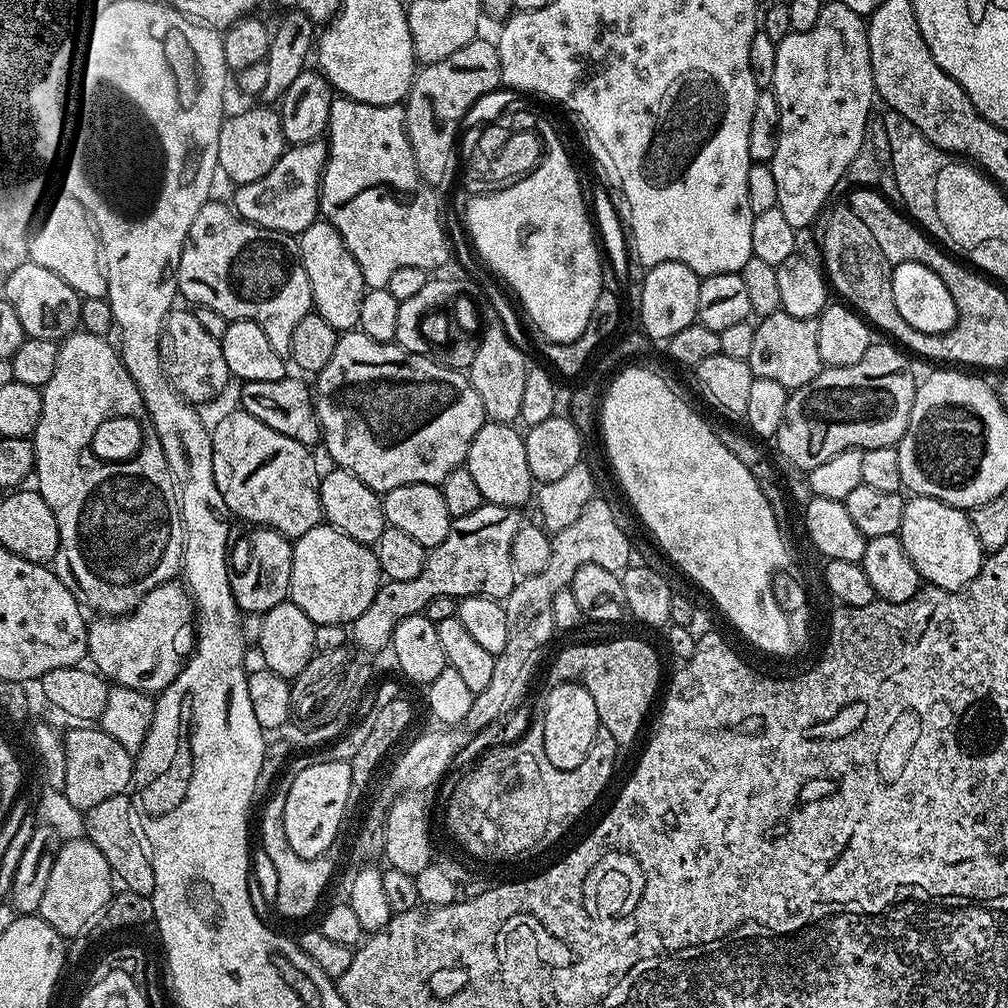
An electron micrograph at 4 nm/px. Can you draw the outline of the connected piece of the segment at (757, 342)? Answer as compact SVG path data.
M783 310L763 317L756 324L754 343L747 361L755 378L770 378L770 382L778 382L778 386L789 390L806 386L825 367L818 354L818 319L794 318L794 314L786 314Z

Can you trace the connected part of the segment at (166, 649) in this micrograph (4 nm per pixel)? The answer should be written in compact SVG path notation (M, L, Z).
M180 582L154 586L138 607L123 616L101 615L88 624L87 659L93 660L95 671L113 685L139 692L163 692L184 668L193 647L194 605L187 587Z

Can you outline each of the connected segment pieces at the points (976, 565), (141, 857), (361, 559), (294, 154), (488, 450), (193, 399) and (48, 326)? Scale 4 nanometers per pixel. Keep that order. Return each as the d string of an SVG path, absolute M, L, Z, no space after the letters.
M913 495L905 499L898 535L921 581L933 588L959 592L976 579L986 563L986 553L978 542L978 534L974 534L971 515L963 508L929 496Z
M121 794L114 798L106 798L106 802L98 802L98 806L87 809L83 816L83 835L90 842L94 842L94 846L98 846L98 850L102 850L102 858L106 858L113 877L119 883L121 880L124 883L121 885L127 891L151 896L156 889L154 886L154 866L144 842L144 833L140 831L137 805L127 795Z
M321 522L314 530L295 537L290 570L291 603L298 605L313 624L343 624L351 626L374 602L382 583L380 563L369 545L354 542L331 524Z
M323 139L291 145L278 158L270 174L235 189L230 199L231 207L237 216L259 228L285 234L302 233L320 216L320 180L324 177L327 161L328 145Z
M486 422L478 434L474 434L474 442L470 442L466 466L487 503L520 508L527 500L529 503L533 499L534 481L530 474L530 462L526 462L526 446L519 427Z
M173 307L164 320L164 329L160 331L160 365L180 398L193 406L201 406L200 404L210 403L227 386L230 373L226 366L226 358L222 358L220 342L199 324L195 311L180 307Z
M25 262L6 278L2 286L3 299L9 300L18 314L18 322L22 322L25 337L55 340L57 342L77 331L80 321L82 298L54 270L46 270L46 266L38 266Z

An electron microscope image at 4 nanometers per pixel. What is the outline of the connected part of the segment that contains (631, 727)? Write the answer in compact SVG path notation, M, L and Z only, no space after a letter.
M632 636L604 640L601 644L572 644L557 654L552 676L553 681L575 682L588 691L590 698L594 698L600 726L610 730L611 737L620 746L635 742L656 691L657 696L661 691L659 654L646 641Z

